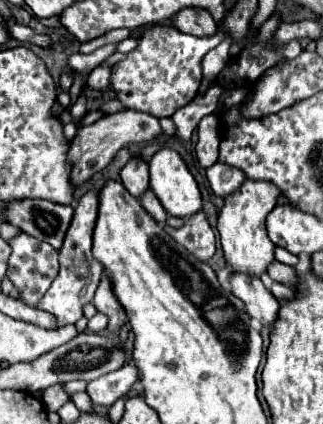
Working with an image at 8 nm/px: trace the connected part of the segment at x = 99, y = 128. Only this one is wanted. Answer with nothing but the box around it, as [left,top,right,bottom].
[69,109,163,185]

